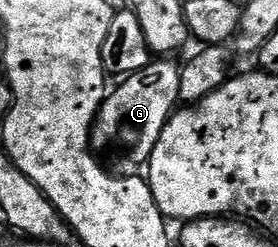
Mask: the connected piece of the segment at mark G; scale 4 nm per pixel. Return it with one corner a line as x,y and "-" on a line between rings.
156,58
140,72
133,76
125,76
119,81
116,89
109,91
104,98
104,104
96,116
92,126
90,144
93,149
108,148
111,144
125,144
132,148
132,156
140,162
146,162
158,146
158,138
172,113
177,111
181,103
180,77
181,65
175,64
172,58

